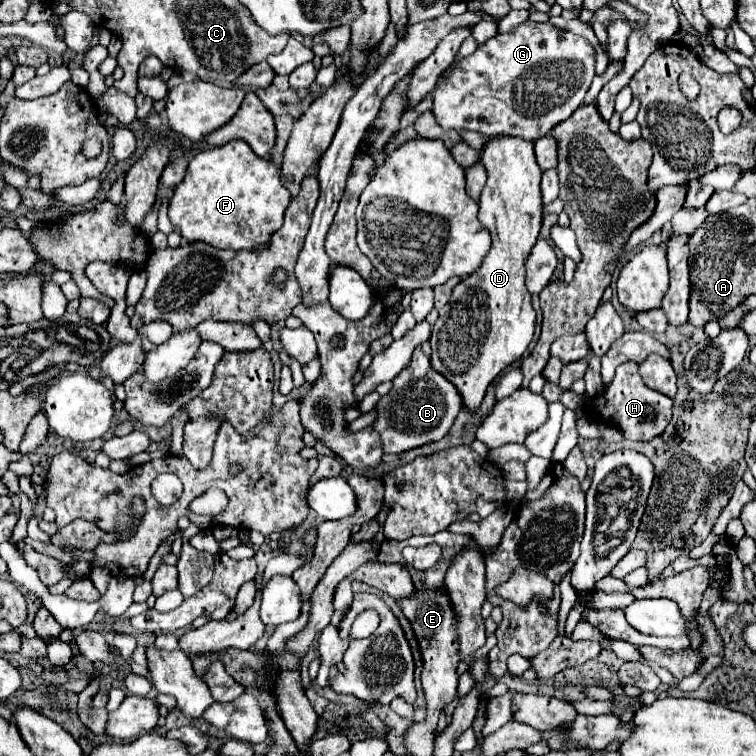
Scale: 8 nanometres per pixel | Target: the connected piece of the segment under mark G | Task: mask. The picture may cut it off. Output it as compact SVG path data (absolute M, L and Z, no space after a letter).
M524 21L510 33L496 33L478 49L458 61L454 69L440 77L436 89L432 91L432 113L442 129L454 131L474 131L486 139L498 135L522 137L536 141L548 135L558 123L568 119L584 101L586 91L590 89L594 77L594 49L592 45L570 33L554 27L550 21L534 23Z

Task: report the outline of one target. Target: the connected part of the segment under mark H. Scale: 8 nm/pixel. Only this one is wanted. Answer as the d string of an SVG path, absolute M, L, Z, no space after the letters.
M622 363L616 369L612 383L606 385L604 393L598 399L590 401L590 405L586 403L586 409L590 409L592 415L596 415L596 419L600 419L602 423L614 425L616 429L620 429L624 439L628 439L628 441L654 439L668 427L668 423L672 419L672 399L654 389L648 389L642 383L642 377L638 375L636 363Z

